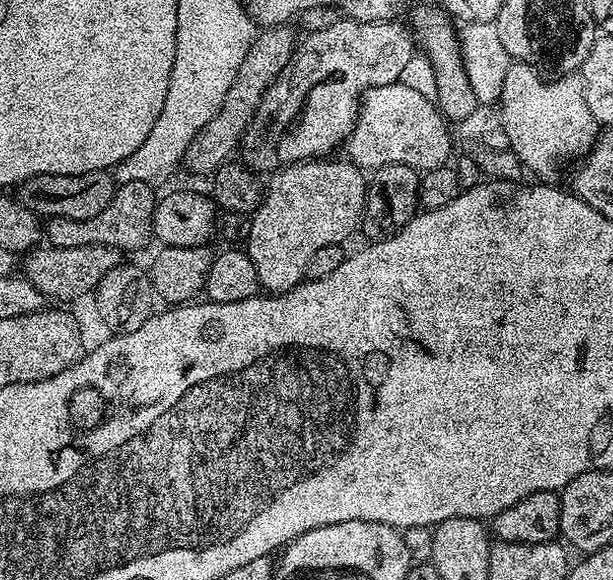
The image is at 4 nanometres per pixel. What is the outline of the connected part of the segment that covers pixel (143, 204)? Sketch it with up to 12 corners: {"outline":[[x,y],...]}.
{"outline":[[119,186],[94,219],[49,217],[58,247],[140,249],[153,240],[158,193]]}

